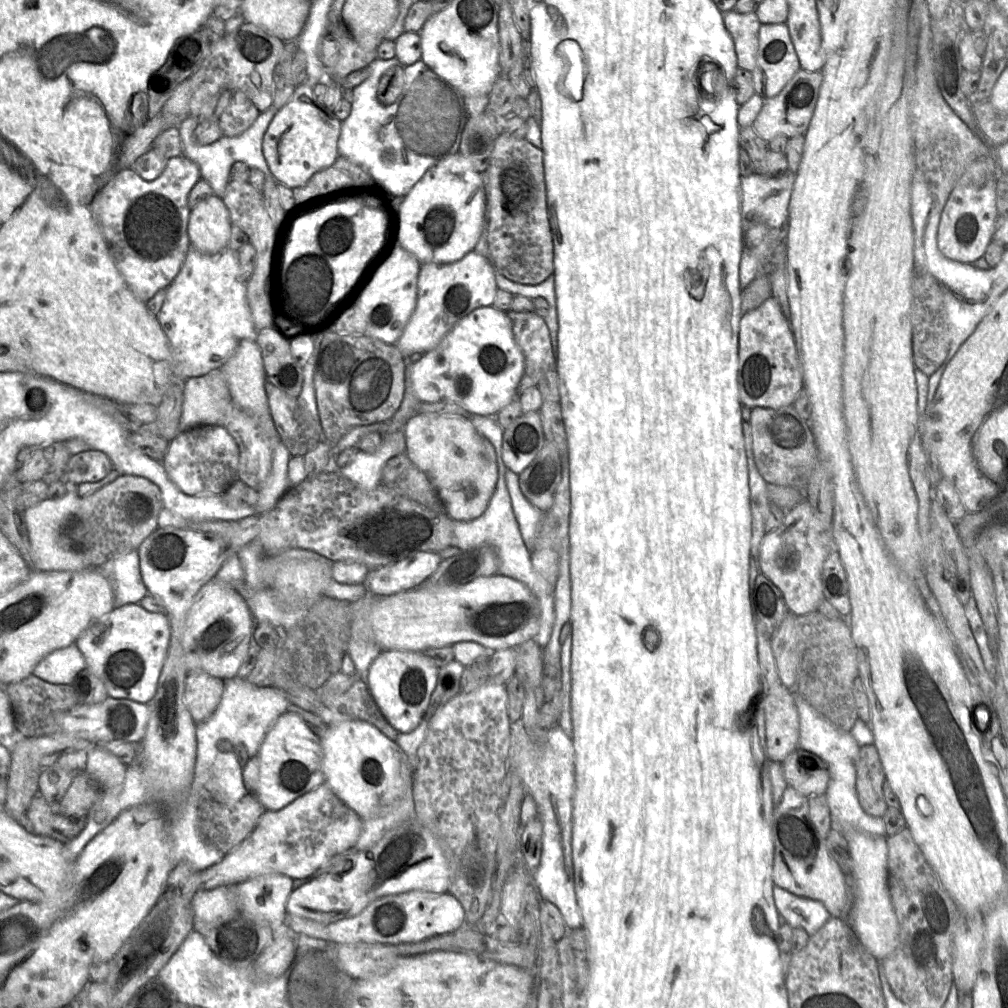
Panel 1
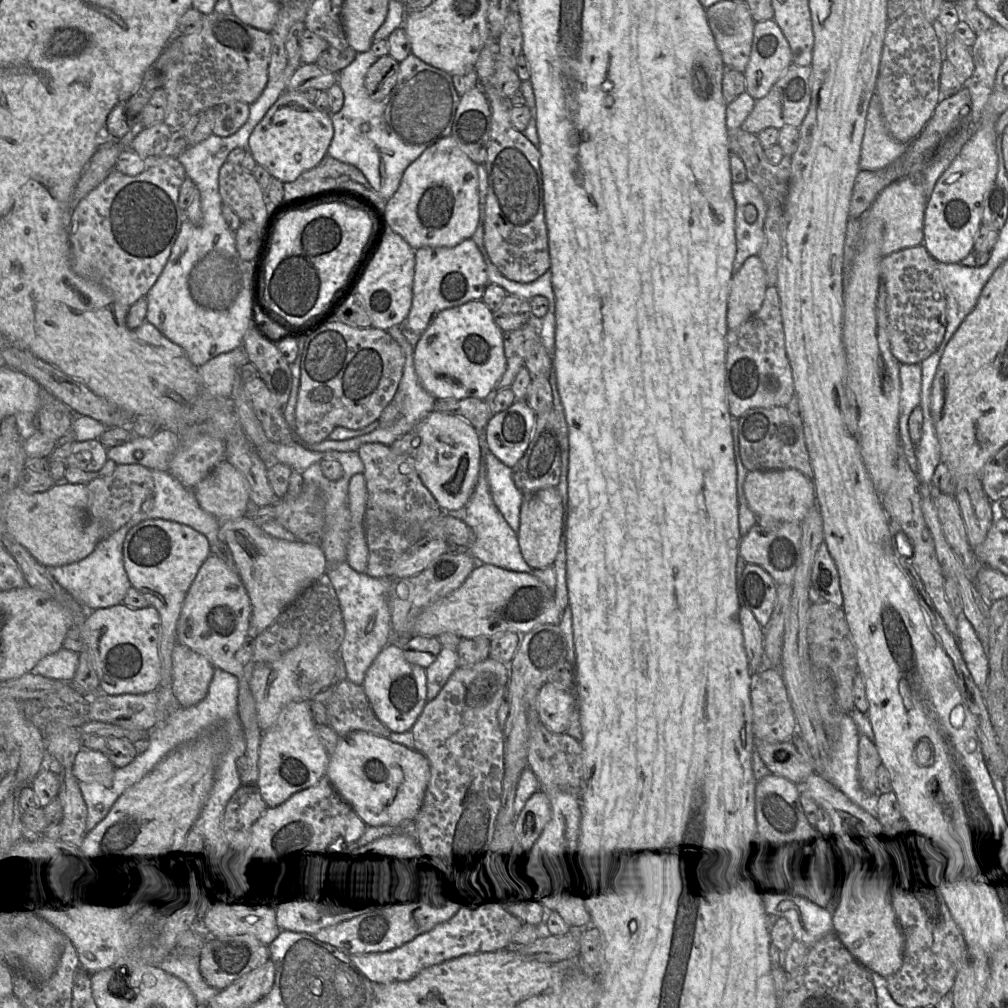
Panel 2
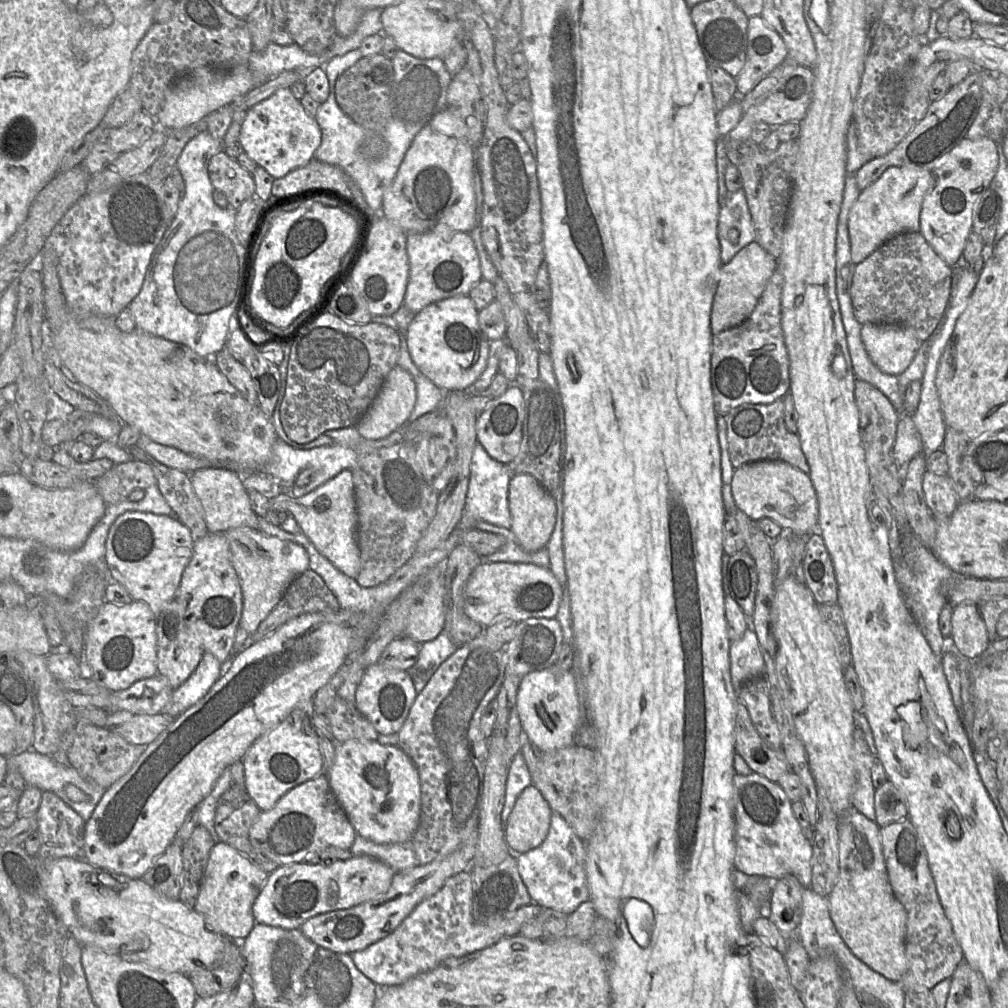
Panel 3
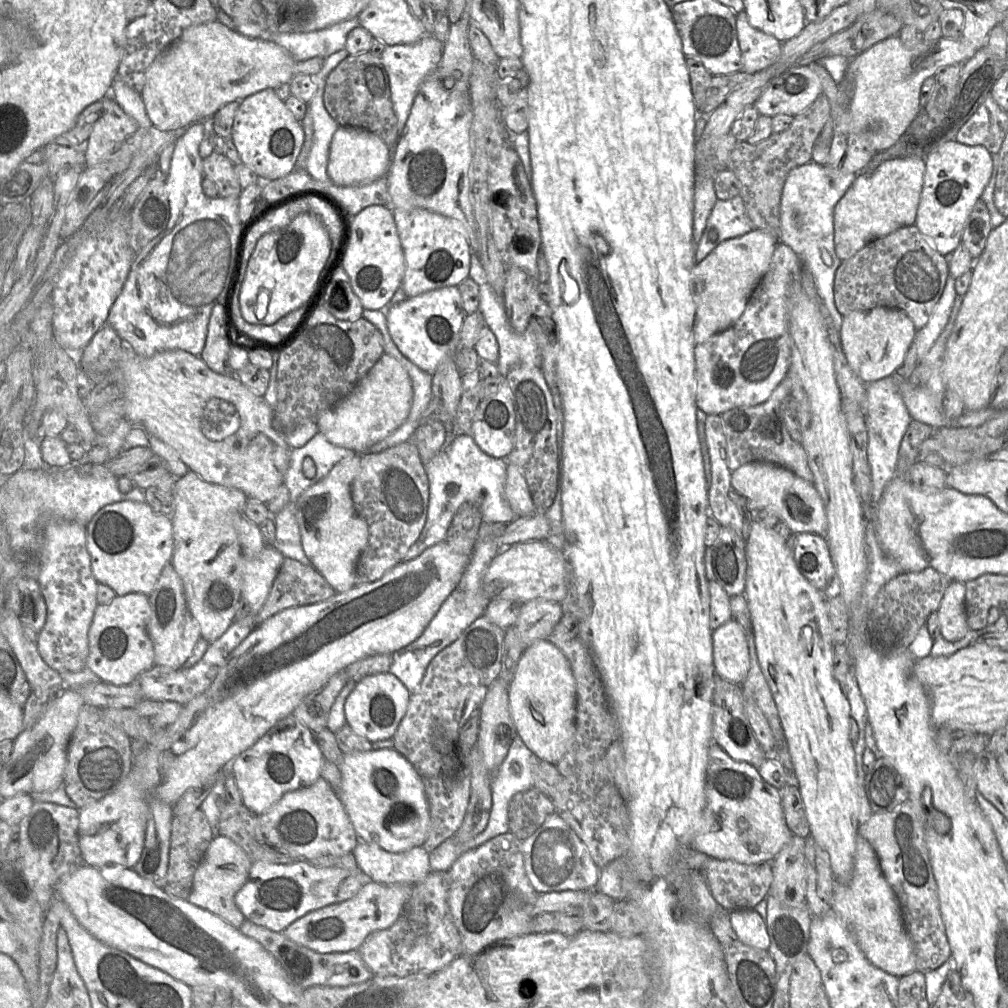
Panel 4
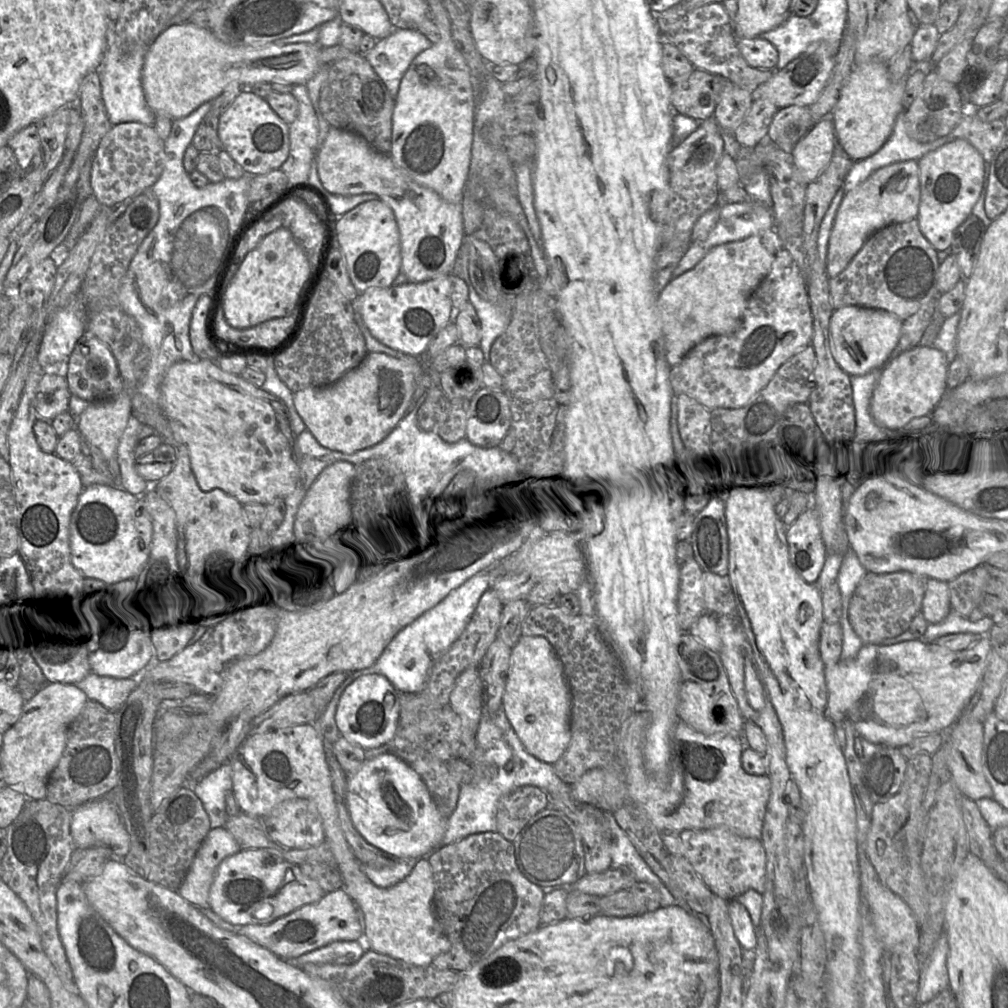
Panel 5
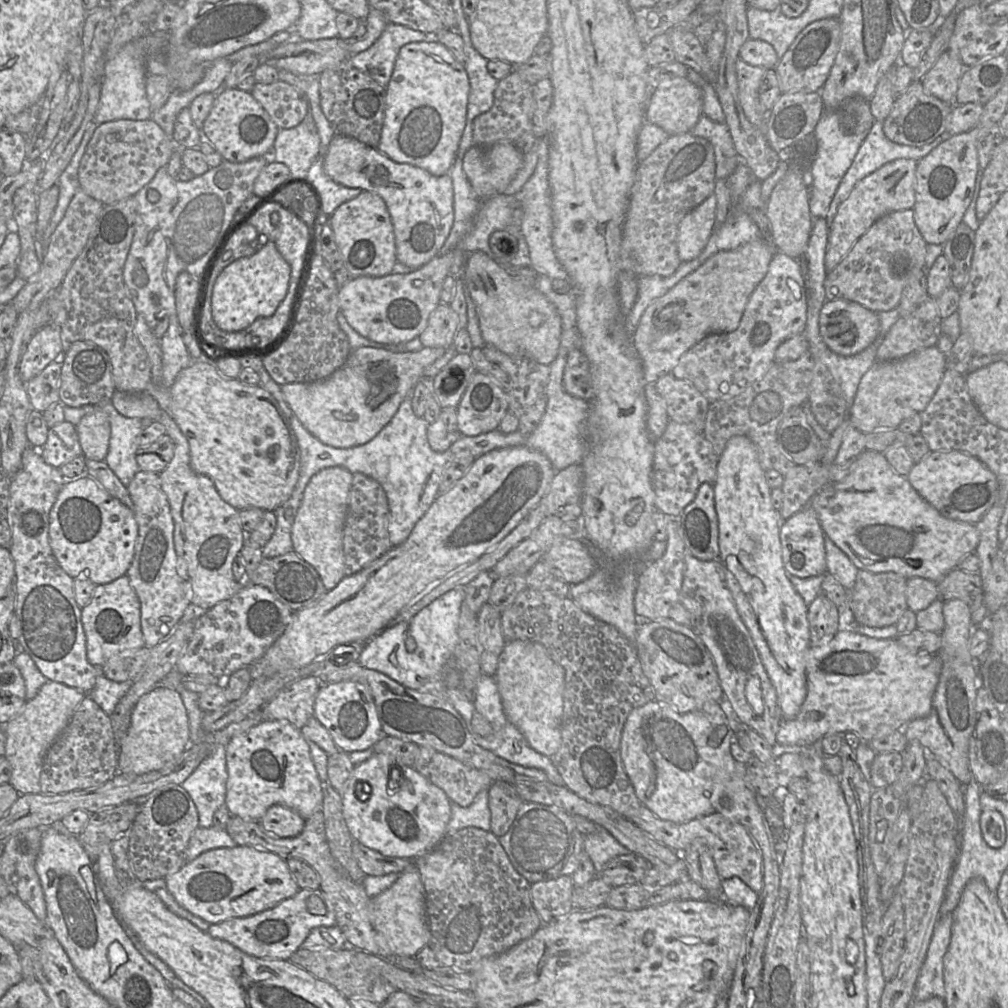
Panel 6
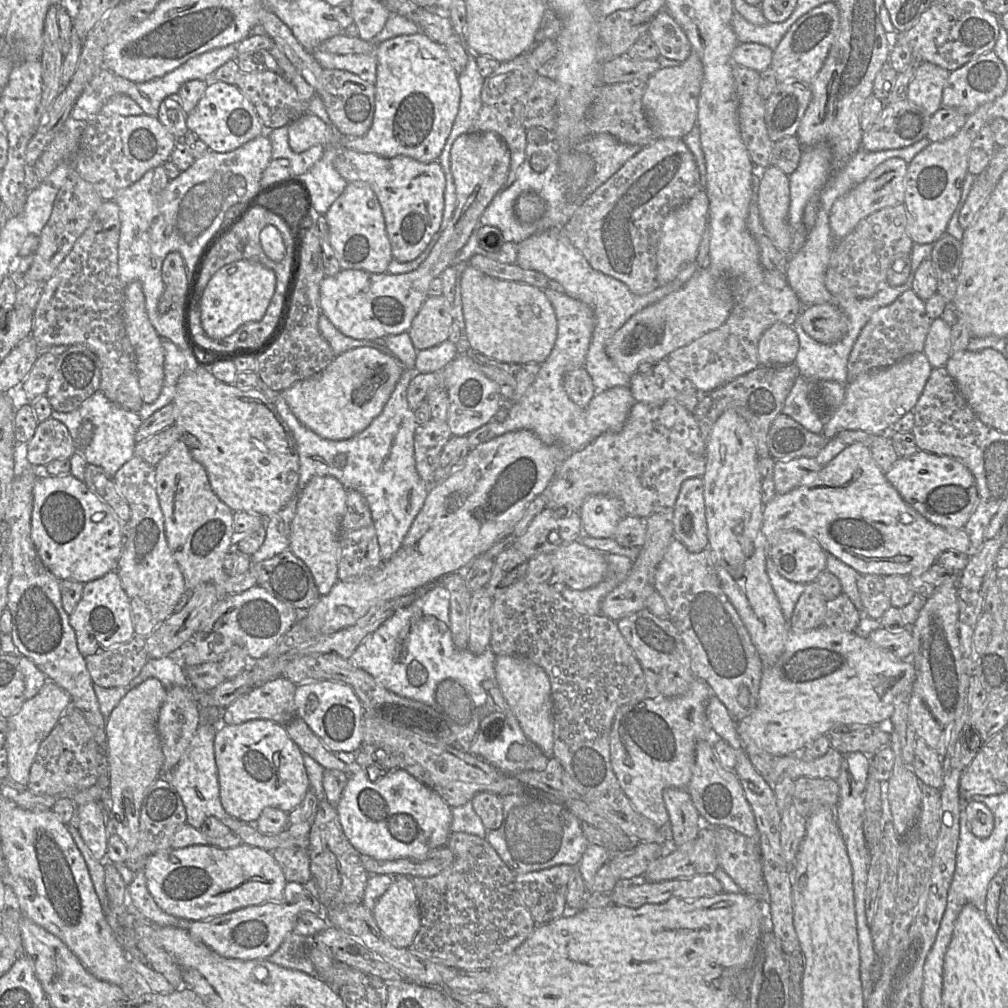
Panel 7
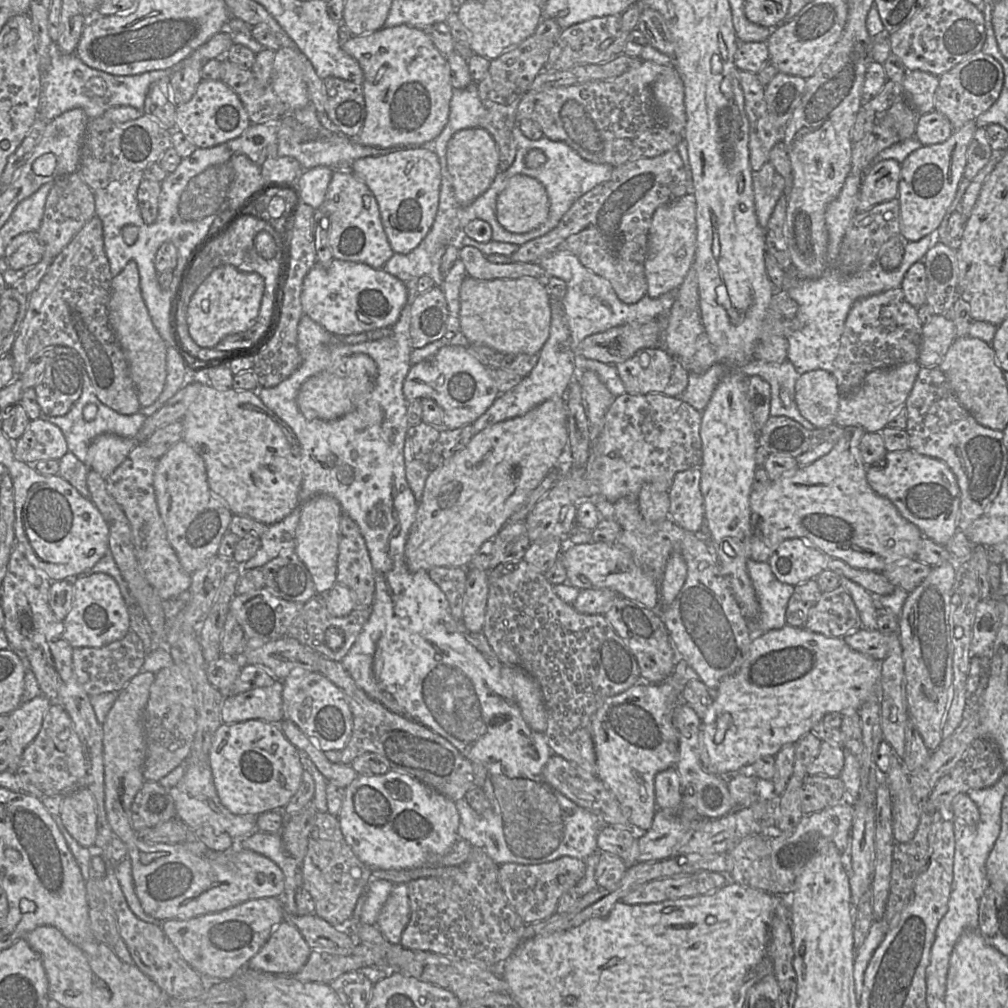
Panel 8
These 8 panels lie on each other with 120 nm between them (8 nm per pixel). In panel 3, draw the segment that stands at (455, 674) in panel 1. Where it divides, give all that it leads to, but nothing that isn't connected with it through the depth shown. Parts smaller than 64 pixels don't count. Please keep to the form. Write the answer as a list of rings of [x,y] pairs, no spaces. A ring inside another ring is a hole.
[[[445,629],[433,640],[420,644],[416,662],[407,670],[417,693],[423,690],[438,667],[456,648]]]

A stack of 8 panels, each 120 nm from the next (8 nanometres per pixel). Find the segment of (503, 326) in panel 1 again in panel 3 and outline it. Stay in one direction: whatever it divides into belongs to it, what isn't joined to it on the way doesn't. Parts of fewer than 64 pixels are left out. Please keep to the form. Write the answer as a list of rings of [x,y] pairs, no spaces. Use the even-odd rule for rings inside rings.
[[[468,295],[427,305],[414,315],[405,338],[416,367],[444,392],[468,392],[487,366],[490,341],[479,327],[478,310]]]

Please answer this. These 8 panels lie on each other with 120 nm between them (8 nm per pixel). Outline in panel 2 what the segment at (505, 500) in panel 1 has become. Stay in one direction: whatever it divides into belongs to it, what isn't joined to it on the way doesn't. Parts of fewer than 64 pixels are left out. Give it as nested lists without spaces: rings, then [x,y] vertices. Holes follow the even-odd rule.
[[[482,464],[477,484],[473,493],[461,511],[458,511],[458,518],[469,526],[475,535],[474,543],[466,548],[478,564],[488,564],[515,572],[524,572],[535,576],[547,588],[554,592],[556,586],[556,573],[554,566],[541,569],[533,569],[524,560],[519,543],[517,532],[515,532],[505,521],[502,514],[493,503],[487,479]]]

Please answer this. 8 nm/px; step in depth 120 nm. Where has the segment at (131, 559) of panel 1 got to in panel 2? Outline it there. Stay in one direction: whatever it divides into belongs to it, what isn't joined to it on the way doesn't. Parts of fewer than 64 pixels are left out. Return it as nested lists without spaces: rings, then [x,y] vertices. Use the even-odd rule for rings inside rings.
[[[129,523],[100,540],[84,559],[61,566],[49,566],[47,570],[75,600],[88,610],[123,604],[127,591],[132,587],[124,568],[122,546]]]

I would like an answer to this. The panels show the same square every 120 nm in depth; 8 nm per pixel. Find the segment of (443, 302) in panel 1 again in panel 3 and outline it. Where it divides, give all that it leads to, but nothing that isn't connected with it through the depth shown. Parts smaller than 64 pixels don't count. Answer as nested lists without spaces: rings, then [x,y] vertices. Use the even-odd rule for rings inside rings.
[[[437,225],[425,233],[407,234],[409,279],[404,305],[414,314],[427,305],[459,295],[468,295],[482,278],[480,259],[475,244],[467,232]]]

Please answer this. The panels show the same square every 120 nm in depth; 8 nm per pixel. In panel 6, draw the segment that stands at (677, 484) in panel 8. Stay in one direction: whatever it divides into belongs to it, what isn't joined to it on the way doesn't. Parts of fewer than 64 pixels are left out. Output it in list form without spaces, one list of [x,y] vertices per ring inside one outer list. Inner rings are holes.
[[[712,484],[699,486],[695,499],[679,520],[686,553],[702,561],[719,559],[719,524]]]

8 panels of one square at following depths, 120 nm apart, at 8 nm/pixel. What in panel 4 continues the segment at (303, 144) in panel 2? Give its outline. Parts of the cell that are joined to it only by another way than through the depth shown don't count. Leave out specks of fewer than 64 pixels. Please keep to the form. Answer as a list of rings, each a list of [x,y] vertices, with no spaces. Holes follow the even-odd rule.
[[[265,89],[239,102],[232,126],[233,141],[241,161],[262,180],[276,180],[296,169],[305,135],[300,121],[285,106],[275,89]]]

